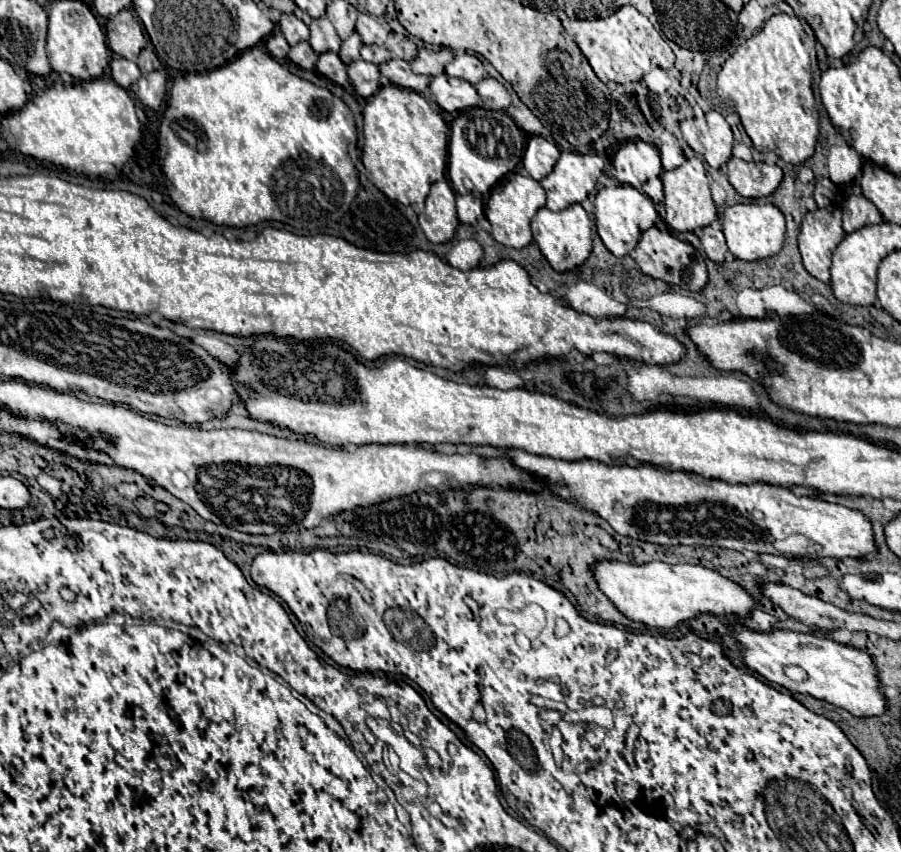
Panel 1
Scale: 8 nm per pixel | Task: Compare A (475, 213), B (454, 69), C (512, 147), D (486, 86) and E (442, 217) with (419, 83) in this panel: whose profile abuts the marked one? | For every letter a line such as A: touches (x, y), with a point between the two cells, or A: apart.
A: apart
B: apart
C: apart
D: apart
E: apart

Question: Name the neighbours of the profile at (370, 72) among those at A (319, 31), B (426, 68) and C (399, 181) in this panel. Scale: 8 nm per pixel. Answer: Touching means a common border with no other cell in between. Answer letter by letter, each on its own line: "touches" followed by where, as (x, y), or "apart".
A: apart
B: apart
C: touches (373, 95)

